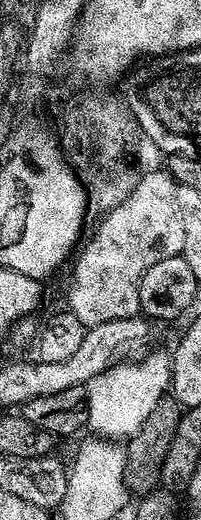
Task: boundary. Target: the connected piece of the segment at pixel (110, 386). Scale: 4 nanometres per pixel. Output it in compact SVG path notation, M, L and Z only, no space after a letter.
M150 350L140 361L125 361L120 365L111 366L88 383L88 430L93 430L105 439L125 441L140 429L157 403L166 398L173 378L173 361L168 350L152 351Z

